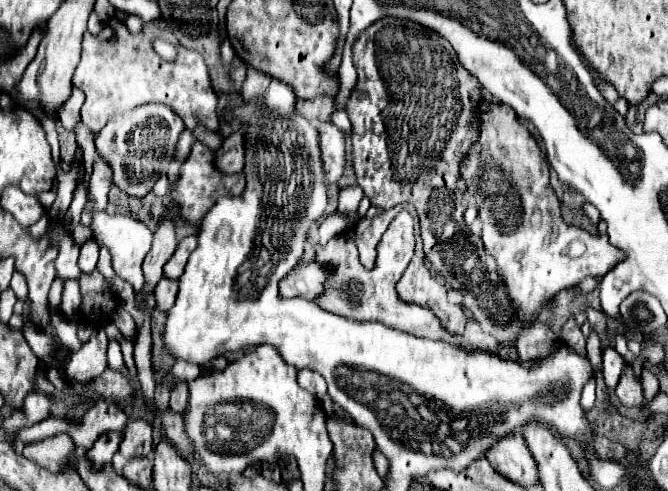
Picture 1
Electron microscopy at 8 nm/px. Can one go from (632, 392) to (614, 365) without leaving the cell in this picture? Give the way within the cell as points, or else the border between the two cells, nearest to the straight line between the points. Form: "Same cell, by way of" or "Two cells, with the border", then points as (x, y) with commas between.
Two cells, with the border (613, 391), (615, 387), (618, 385), (618, 382), (620, 381), (620, 378), (622, 377), (622, 374), (624, 373), (624, 370), (627, 368), (628, 364)

